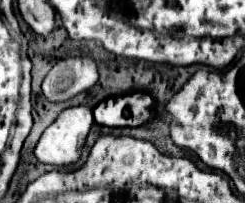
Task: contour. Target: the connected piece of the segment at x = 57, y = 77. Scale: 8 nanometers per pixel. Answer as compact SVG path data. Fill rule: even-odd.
M69 57L57 61L43 81L43 95L51 103L67 101L97 83L97 67L89 57Z

